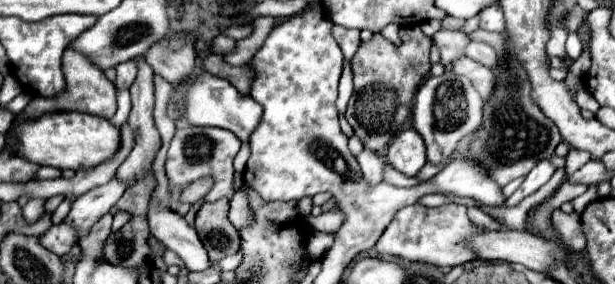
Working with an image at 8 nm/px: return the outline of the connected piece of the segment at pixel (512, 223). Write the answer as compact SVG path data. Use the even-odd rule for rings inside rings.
M558 168L558 170L552 174L552 178L550 178L548 184L544 184L536 194L524 198L518 206L512 206L512 208L508 208L508 206L484 206L484 204L476 202L474 198L462 198L462 196L456 196L456 194L444 194L444 196L448 196L448 198L450 198L452 202L456 202L456 204L480 208L482 212L490 214L494 220L500 220L500 222L502 222L506 228L510 228L510 230L528 232L528 228L526 228L526 214L528 214L528 210L534 208L536 204L544 202L548 196L552 196L562 182L564 182L564 170Z

